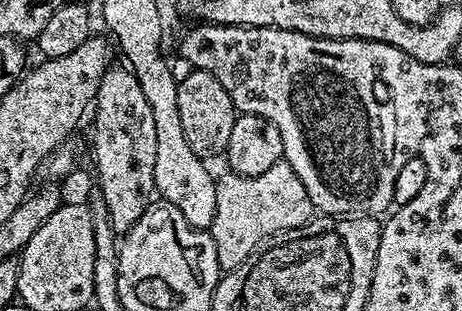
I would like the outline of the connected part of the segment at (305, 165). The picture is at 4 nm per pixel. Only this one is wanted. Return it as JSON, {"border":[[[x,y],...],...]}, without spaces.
{"border":[[[200,22],[195,28],[184,37],[179,43],[179,55],[188,64],[188,68],[205,73],[213,73],[221,85],[225,85],[225,93],[233,101],[236,112],[244,115],[256,115],[265,117],[277,125],[277,133],[281,133],[281,145],[283,146],[283,159],[301,177],[301,185],[305,185],[305,193],[309,193],[309,201],[316,212],[322,213],[327,217],[354,217],[356,215],[369,215],[372,217],[382,216],[382,211],[394,204],[393,185],[397,185],[397,173],[401,173],[401,165],[405,165],[407,159],[414,159],[415,135],[407,135],[411,127],[407,127],[407,119],[399,119],[399,111],[396,110],[396,92],[391,91],[391,83],[383,79],[383,67],[379,63],[371,63],[371,67],[351,67],[351,75],[343,75],[339,71],[339,39],[318,39],[315,35],[306,35],[305,33],[290,32],[289,37],[286,34],[279,33],[271,40],[273,36],[272,28],[269,27],[238,27],[237,25],[217,25],[216,23]]]}

